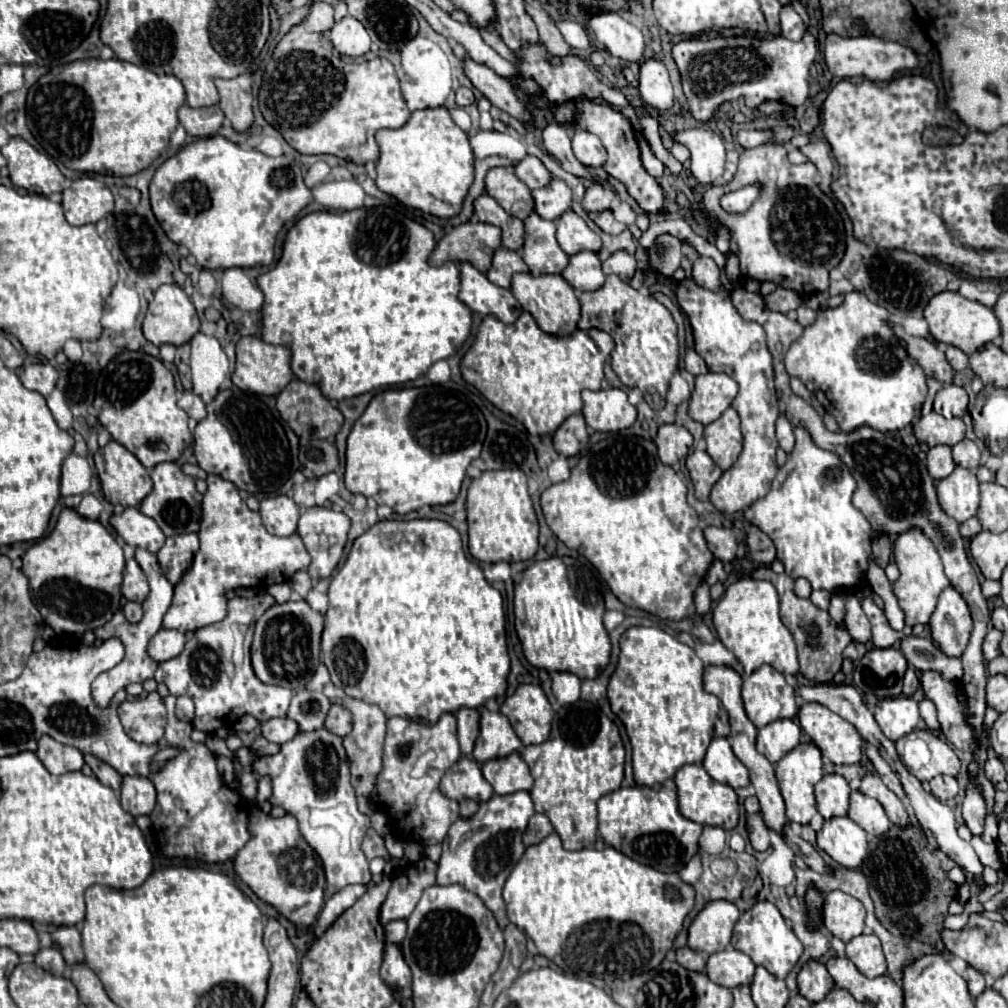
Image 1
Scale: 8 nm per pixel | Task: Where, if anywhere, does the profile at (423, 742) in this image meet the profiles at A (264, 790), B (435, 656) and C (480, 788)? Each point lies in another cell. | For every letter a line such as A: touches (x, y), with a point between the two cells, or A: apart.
A: apart
B: touches (419, 721)
C: touches (441, 779)

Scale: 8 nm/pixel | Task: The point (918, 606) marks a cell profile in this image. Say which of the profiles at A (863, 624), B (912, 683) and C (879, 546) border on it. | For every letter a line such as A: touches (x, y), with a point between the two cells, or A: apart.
A: apart
B: apart
C: touches (892, 550)

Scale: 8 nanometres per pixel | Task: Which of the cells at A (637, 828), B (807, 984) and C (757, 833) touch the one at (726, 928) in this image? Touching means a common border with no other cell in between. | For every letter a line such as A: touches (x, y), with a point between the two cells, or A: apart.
A: apart
B: apart
C: apart

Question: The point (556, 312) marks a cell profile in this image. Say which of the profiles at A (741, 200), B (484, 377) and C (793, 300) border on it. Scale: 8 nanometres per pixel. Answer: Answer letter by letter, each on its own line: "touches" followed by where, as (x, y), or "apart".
A: apart
B: touches (539, 325)
C: apart

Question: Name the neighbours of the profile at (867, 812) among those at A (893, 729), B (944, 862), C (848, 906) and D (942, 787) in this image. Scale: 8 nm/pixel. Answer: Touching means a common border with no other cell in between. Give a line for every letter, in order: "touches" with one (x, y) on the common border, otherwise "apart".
A: apart
B: touches (881, 834)
C: apart
D: apart

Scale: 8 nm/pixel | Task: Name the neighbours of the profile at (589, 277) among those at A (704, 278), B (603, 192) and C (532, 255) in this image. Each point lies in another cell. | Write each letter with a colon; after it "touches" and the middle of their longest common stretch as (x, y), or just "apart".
A: apart
B: apart
C: touches (567, 264)

